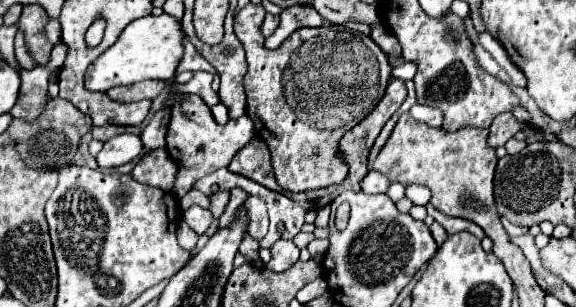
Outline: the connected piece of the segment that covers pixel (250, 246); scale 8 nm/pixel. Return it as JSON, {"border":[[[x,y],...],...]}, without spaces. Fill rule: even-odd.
{"border":[[[248,235],[248,239],[244,239],[244,243],[240,243],[240,253],[242,253],[242,255],[248,259],[248,263],[252,263],[254,267],[262,269],[262,267],[264,267],[264,263],[260,261],[258,249],[260,249],[258,241],[254,241],[250,235]]]}

